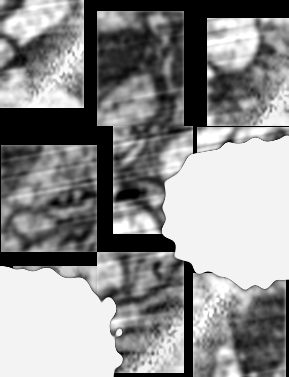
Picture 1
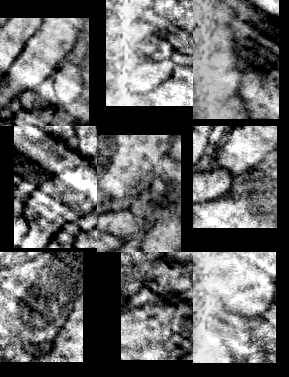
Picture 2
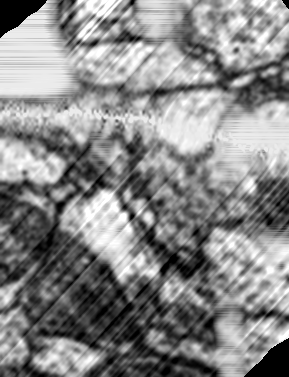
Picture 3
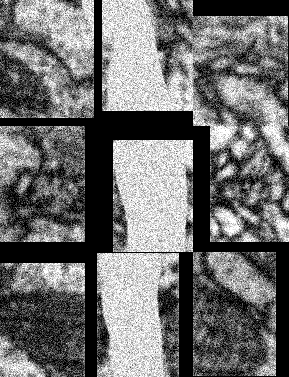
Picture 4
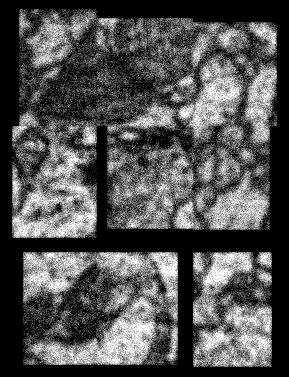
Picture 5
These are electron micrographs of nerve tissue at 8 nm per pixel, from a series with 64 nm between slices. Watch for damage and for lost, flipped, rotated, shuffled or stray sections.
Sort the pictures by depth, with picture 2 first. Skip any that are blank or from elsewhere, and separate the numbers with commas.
2, 1, 4, 3, 5

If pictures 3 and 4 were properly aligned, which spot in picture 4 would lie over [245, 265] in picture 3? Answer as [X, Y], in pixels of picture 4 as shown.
[5, 154]

